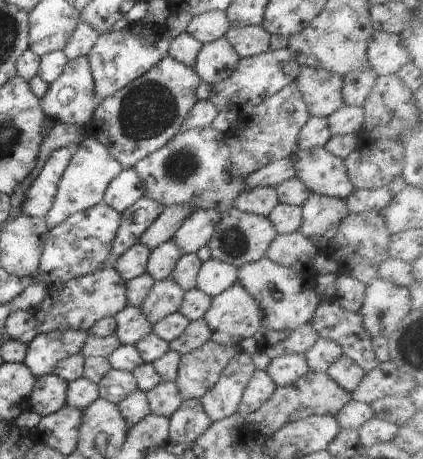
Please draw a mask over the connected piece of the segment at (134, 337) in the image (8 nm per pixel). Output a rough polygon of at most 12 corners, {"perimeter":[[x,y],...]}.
{"perimeter":[[126,306],[115,316],[115,335],[135,346],[152,333],[140,308]]}

